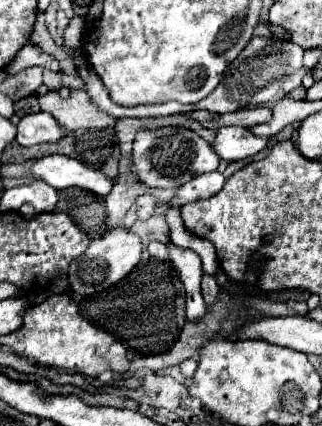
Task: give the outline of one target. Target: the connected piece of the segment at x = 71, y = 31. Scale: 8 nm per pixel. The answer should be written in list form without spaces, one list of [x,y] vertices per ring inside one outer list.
[[[72,16],[70,24],[66,27],[66,32],[64,32],[64,40],[67,41],[67,46],[80,47],[82,45],[83,36],[84,18],[80,18],[80,16]]]

